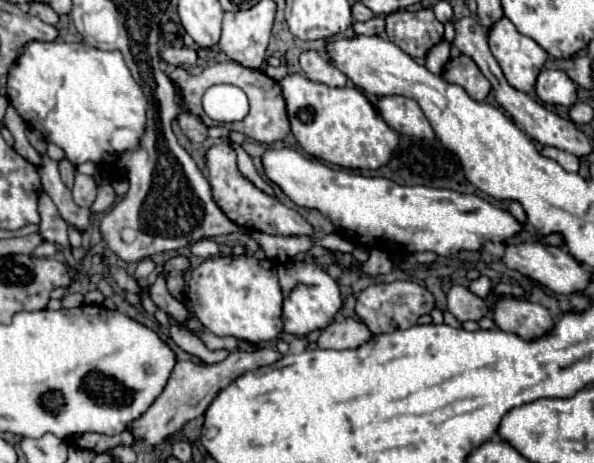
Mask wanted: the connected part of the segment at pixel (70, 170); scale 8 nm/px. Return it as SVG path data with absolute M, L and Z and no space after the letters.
M62 159L58 163L58 169L60 169L60 175L62 175L62 181L66 183L66 187L70 189L72 183L74 183L74 165L68 161L68 159Z

